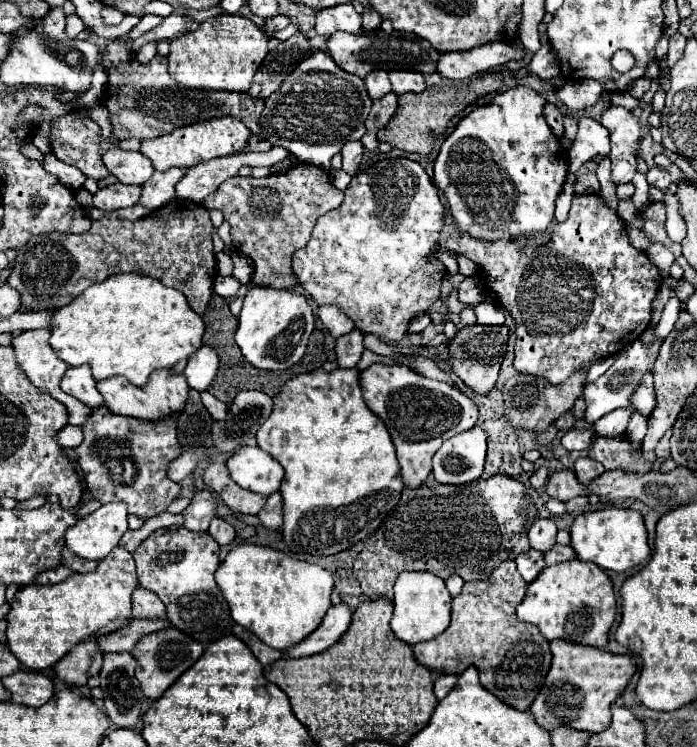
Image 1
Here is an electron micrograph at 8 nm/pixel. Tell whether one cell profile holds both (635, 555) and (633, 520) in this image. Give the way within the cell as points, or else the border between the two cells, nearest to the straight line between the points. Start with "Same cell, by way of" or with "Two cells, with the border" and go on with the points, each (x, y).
Same cell, by way of (640, 540)

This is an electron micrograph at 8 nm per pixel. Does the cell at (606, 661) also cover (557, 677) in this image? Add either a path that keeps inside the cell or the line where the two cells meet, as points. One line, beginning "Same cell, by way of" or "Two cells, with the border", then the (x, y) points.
Same cell, by way of (581, 665)

